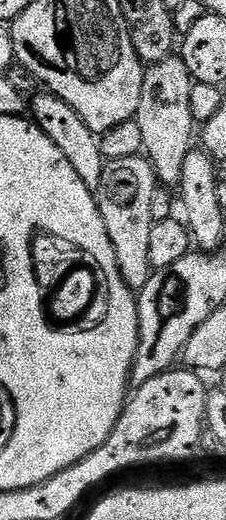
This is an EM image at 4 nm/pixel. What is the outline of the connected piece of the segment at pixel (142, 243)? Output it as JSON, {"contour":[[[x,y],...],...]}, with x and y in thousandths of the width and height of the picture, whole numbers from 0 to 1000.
{"contour":[[[642,300],[513,306],[469,312],[442,360],[425,367],[434,404],[478,437],[478,460],[513,475],[513,498],[549,544],[597,560],[655,544],[673,515],[659,502],[659,467],[686,433],[673,421],[673,375],[708,362],[708,350],[673,313]]]}

